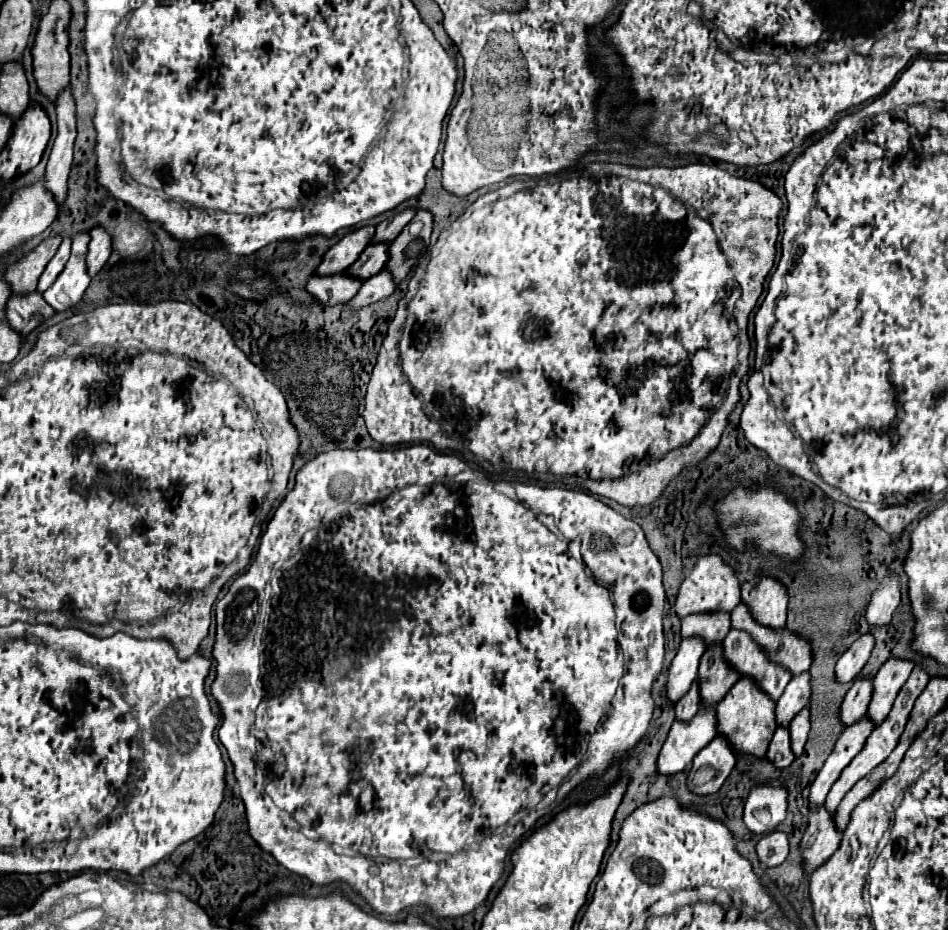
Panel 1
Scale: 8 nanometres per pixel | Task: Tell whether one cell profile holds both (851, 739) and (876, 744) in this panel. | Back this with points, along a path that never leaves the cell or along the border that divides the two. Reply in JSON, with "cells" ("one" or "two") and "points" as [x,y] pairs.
{"cells":"two","points":[[824,805],[828,792],[836,783],[836,780],[840,778],[842,772],[850,765],[850,762],[864,749],[866,740],[874,731],[874,727]]}

